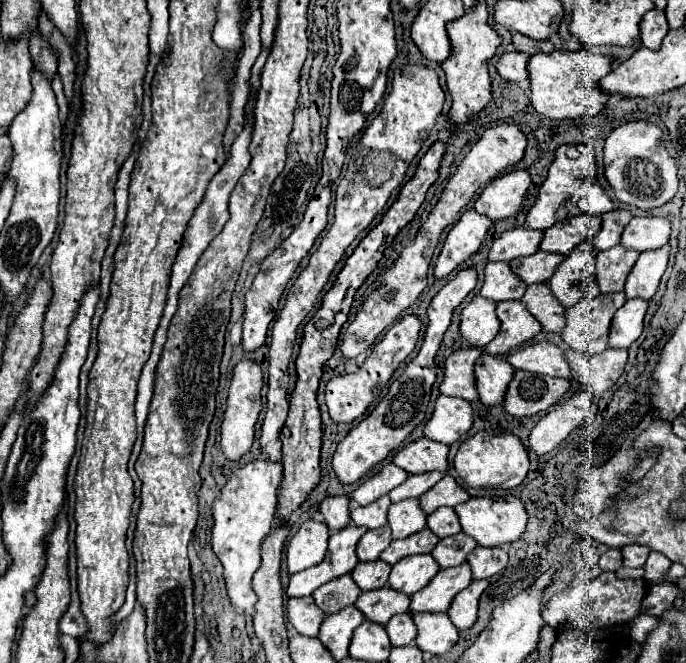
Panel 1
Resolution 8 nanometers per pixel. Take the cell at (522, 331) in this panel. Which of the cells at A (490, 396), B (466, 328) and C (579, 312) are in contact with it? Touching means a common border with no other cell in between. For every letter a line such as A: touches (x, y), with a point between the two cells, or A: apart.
A: touches (494, 355)
B: touches (499, 327)
C: apart

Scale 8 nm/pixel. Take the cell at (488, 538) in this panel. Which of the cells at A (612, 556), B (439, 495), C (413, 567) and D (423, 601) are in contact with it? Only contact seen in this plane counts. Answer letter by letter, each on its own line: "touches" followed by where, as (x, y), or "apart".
A: apart
B: touches (461, 502)
C: apart
D: apart

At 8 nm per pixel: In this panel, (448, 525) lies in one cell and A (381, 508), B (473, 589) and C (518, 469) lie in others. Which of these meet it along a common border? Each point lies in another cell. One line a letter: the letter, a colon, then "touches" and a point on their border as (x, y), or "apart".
A: apart
B: apart
C: apart

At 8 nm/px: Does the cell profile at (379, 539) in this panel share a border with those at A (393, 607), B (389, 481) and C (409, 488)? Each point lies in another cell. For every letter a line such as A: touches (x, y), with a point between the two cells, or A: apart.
A: apart
B: apart
C: apart

